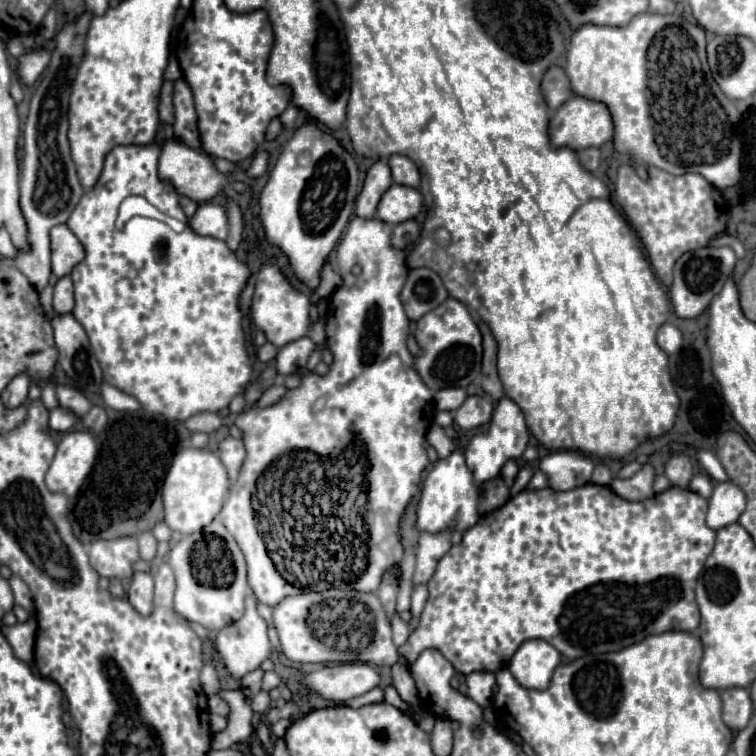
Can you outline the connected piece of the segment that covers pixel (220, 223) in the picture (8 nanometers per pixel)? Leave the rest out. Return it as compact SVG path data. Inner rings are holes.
M214 202L200 204L196 214L188 220L188 224L200 236L212 236L218 240L226 240L228 218L226 218L226 210L220 204L214 204Z

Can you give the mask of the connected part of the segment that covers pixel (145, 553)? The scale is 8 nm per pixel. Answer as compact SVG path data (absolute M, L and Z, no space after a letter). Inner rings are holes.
M142 532L138 536L138 548L140 548L140 558L150 562L156 556L156 538L152 536L152 532Z

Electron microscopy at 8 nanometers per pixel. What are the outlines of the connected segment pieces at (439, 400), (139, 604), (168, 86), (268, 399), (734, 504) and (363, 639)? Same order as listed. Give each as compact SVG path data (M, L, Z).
M446 388L446 390L438 390L434 394L436 410L454 412L458 406L462 406L464 400L466 400L466 392L462 388Z
M134 572L130 588L128 588L128 600L140 614L152 612L152 600L154 600L154 580L148 572Z
M164 82L160 94L160 120L166 124L174 122L174 106L172 106L172 88L174 82Z
M274 384L274 386L270 386L262 396L260 396L260 400L258 400L258 406L272 406L274 402L278 402L280 398L282 398L282 394L286 392L286 386L282 386L282 384Z
M730 480L716 484L714 494L708 502L710 502L710 506L708 506L706 524L712 530L720 530L728 524L734 524L746 508L744 492Z
M324 590L286 596L272 608L272 620L278 630L280 650L292 662L366 662L376 666L392 666L398 662L398 650L392 642L392 628L376 594L362 594L354 590Z

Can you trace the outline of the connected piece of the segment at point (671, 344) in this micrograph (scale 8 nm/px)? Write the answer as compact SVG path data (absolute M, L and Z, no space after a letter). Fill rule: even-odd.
M662 324L658 330L658 336L656 336L656 342L666 354L676 354L682 346L682 334L676 326Z

